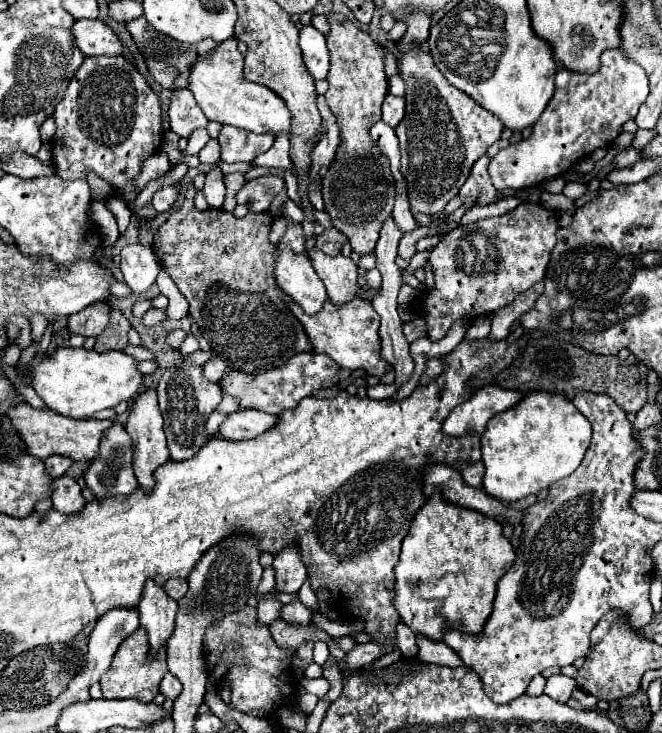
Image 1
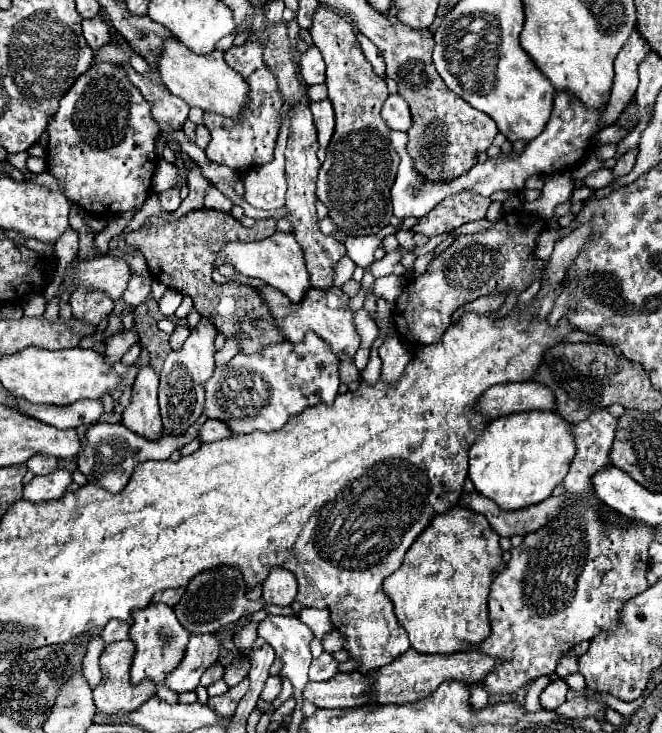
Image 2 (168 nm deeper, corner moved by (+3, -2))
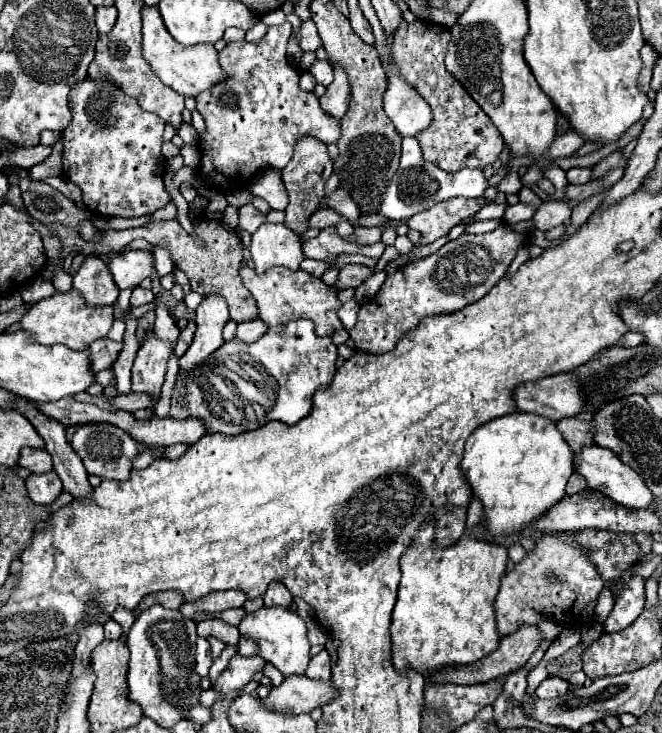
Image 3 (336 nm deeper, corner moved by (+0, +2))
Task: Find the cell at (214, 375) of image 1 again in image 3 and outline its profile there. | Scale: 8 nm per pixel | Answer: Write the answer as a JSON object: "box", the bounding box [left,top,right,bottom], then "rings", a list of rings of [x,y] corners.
{"box":[236,318,268,342],"rings":[[[256,318],[256,320],[250,320],[250,322],[238,324],[236,338],[244,340],[244,342],[254,342],[254,340],[258,340],[266,330],[268,330],[268,326],[266,326],[260,318]]]}

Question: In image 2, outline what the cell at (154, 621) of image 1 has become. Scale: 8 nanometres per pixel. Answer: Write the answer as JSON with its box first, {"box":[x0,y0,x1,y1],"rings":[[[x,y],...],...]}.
{"box":[131,604,189,704],"rings":[[[149,604],[147,608],[139,608],[133,612],[133,624],[131,624],[131,640],[135,642],[135,658],[131,664],[131,682],[139,684],[143,678],[151,678],[157,686],[157,696],[169,704],[177,702],[177,694],[171,692],[163,680],[165,676],[175,670],[185,654],[189,634],[175,618],[175,612],[167,604]]]}

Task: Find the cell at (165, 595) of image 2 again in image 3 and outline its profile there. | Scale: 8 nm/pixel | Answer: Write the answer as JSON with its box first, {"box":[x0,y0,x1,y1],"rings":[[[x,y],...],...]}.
{"box":[136,590,184,612],"rings":[[[164,590],[164,592],[156,592],[156,594],[146,596],[146,598],[138,604],[136,610],[142,612],[142,610],[154,606],[154,604],[162,604],[164,608],[180,608],[182,602],[184,602],[184,598],[182,598],[180,592],[176,592],[176,590]]]}

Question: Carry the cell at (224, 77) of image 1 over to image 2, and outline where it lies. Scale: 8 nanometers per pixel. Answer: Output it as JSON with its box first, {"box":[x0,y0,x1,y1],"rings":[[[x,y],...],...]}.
{"box":[159,40,249,120],"rings":[[[169,40],[161,52],[163,54],[159,60],[159,72],[171,94],[183,98],[189,106],[197,106],[205,112],[215,112],[239,120],[243,108],[247,108],[249,84],[243,80],[243,76],[231,70],[231,66],[225,62],[223,50],[213,50],[207,56],[199,56],[191,52],[185,44],[177,40]]]}

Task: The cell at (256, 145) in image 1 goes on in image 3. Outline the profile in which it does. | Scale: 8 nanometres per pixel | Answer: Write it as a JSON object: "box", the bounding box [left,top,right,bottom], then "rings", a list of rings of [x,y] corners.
{"box":[196,22,340,188],"rings":[[[286,22],[282,26],[272,26],[268,34],[256,44],[250,42],[226,44],[226,48],[218,52],[218,62],[226,72],[226,80],[214,84],[214,88],[210,88],[208,92],[200,92],[196,96],[196,110],[202,114],[206,122],[206,130],[198,138],[198,148],[202,152],[198,174],[206,178],[214,188],[220,188],[220,180],[222,182],[238,178],[250,180],[266,168],[282,170],[290,162],[298,138],[312,136],[324,144],[336,144],[340,138],[340,122],[320,108],[320,102],[314,92],[304,92],[298,86],[300,68],[286,54],[290,32],[292,26],[290,22]]]}

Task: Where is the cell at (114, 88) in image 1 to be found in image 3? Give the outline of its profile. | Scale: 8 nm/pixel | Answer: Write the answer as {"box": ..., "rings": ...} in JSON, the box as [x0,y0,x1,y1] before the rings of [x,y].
{"box":[62,80,170,218],"rings":[[[82,80],[70,96],[72,122],[62,132],[62,176],[84,192],[84,202],[94,214],[136,218],[150,216],[170,202],[164,188],[162,132],[164,120],[144,112],[136,100],[108,82]]]}

